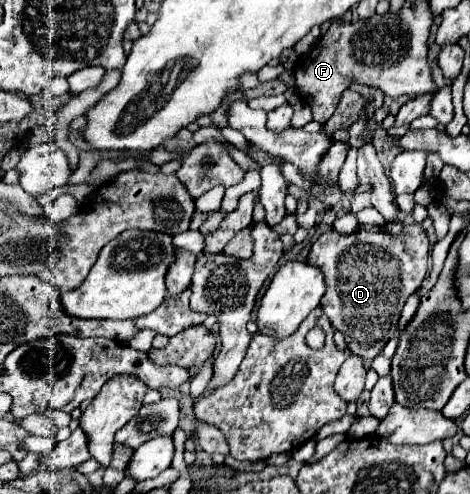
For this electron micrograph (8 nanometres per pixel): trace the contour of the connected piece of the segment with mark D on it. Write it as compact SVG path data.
M417 225L407 227L407 231L397 237L383 229L355 231L351 235L329 231L313 243L309 263L323 271L327 283L321 305L331 325L345 335L351 353L373 359L395 335L407 297L421 287L427 275L427 251L427 235Z

